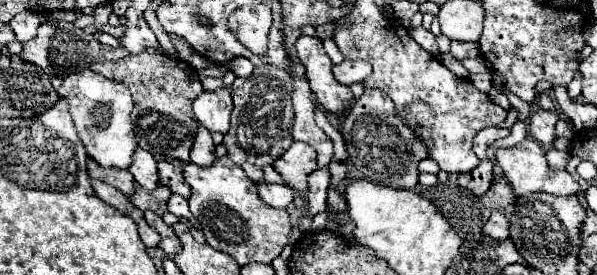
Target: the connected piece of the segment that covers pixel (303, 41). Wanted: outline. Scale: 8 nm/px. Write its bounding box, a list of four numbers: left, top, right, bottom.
[295,35,353,115]

